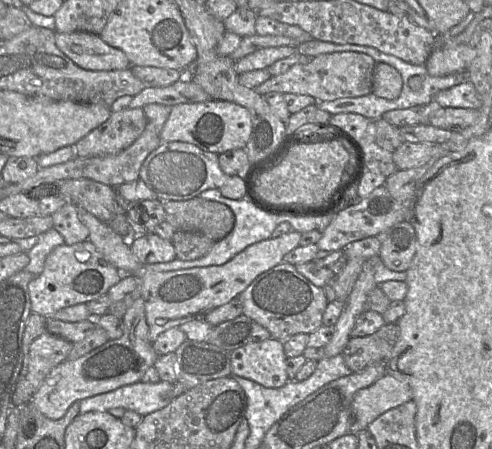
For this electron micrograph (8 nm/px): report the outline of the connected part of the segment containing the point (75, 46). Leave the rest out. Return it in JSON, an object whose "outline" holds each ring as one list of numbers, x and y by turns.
{"outline":[[88,32,57,33,57,47,77,66,91,71,112,71,130,68,125,53]]}

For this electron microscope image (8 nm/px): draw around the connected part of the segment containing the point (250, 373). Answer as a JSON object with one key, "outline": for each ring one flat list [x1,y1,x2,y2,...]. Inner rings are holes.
{"outline":[[270,338,231,351,232,374,252,380,267,388,279,388,290,379,283,341]]}

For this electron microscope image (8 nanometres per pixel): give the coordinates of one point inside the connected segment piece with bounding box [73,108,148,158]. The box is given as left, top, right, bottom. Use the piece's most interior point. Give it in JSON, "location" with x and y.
{"location":[122,128]}

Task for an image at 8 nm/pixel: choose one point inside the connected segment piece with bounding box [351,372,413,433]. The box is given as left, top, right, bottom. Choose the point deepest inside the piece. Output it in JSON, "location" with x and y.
{"location":[388,392]}

